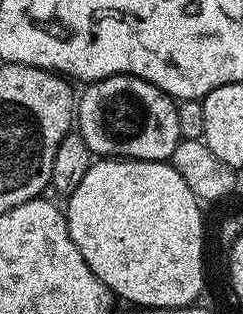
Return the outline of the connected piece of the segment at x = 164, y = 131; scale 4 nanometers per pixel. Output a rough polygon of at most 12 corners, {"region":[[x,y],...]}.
{"region":[[128,73],[89,82],[95,158],[169,162],[175,98]]}

